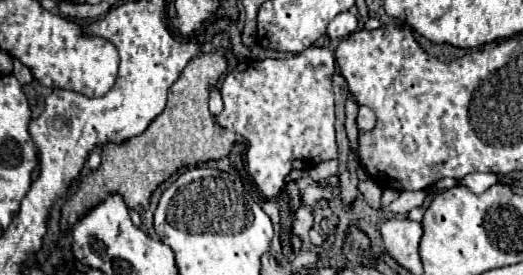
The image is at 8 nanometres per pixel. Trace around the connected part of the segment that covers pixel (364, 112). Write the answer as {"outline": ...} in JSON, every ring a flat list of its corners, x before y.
{"outline":[[361,106,359,108,359,116,357,116,357,128,363,130,363,132,369,132,373,130,373,126,376,124,375,114,369,106]]}

